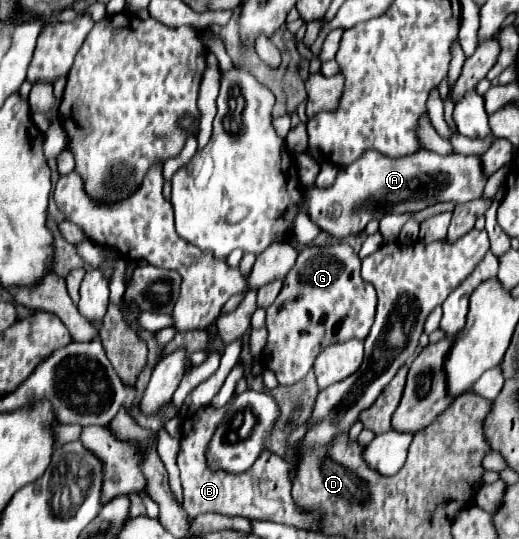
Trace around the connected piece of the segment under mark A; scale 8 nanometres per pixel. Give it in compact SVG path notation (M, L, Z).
M368 150L360 160L356 160L354 164L342 168L338 172L338 178L334 182L334 186L330 188L316 188L316 186L304 186L308 188L308 212L310 218L324 230L330 232L332 236L344 238L348 234L360 234L364 230L364 226L376 216L376 212L394 212L394 214L402 214L402 212L416 212L422 210L426 206L438 204L438 202L456 202L456 204L464 204L470 200L476 200L484 194L484 186L488 182L488 174L484 172L482 166L482 158L472 154L472 156L464 156L464 154L448 154L448 156L440 156L432 150L418 150L414 154L402 156L402 158L388 158L380 152Z

